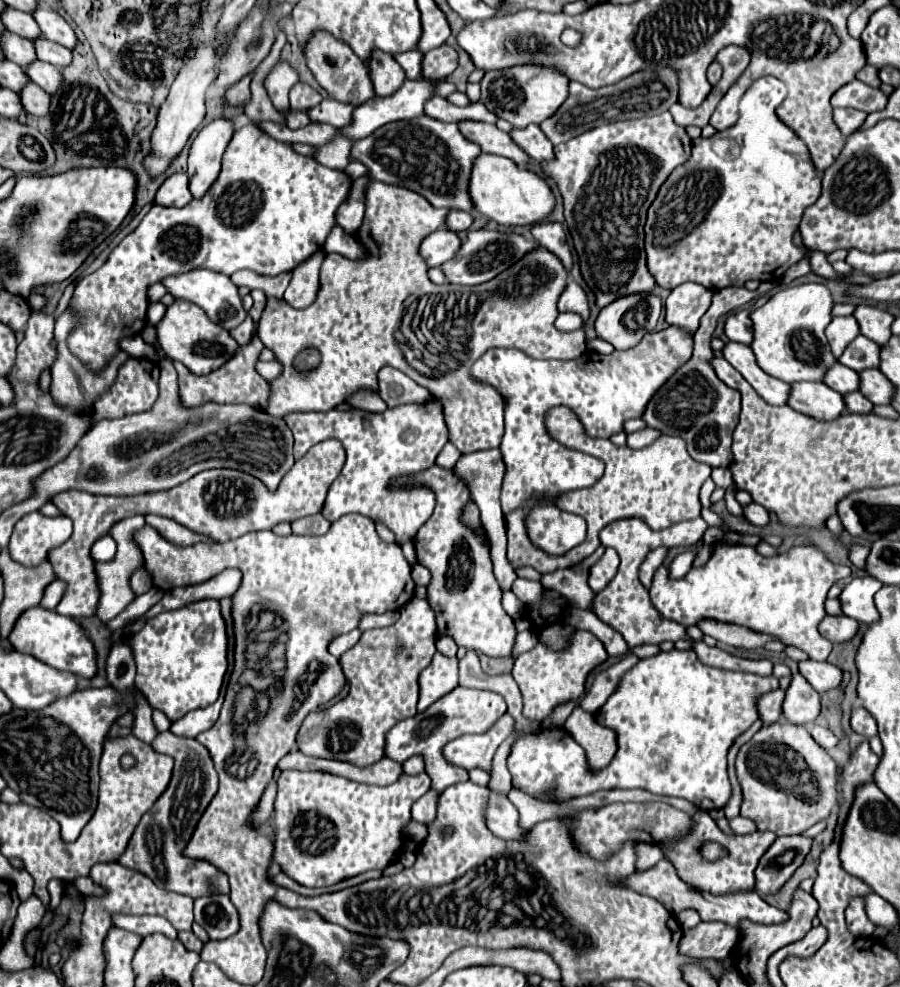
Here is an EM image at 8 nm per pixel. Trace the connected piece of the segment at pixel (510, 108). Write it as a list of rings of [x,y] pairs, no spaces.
[[[515,65],[501,71],[487,71],[481,79],[481,103],[497,117],[509,121],[515,129],[525,129],[529,123],[541,123],[553,115],[569,95],[569,79],[557,67],[545,65]]]

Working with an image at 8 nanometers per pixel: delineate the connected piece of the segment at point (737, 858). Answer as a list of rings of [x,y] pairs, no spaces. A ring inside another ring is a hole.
[[[697,811],[693,815],[693,823],[691,823],[689,831],[683,837],[669,839],[669,841],[661,843],[659,847],[661,847],[663,855],[675,865],[681,881],[685,881],[687,885],[693,885],[699,891],[707,891],[713,895],[723,895],[723,893],[729,895],[729,893],[741,893],[741,891],[755,889],[755,867],[757,867],[759,859],[763,857],[763,853],[773,843],[773,839],[775,839],[773,833],[763,833],[763,831],[755,831],[751,835],[727,835],[715,825],[715,819],[709,813]],[[701,841],[717,841],[723,847],[727,847],[729,855],[723,859],[717,859],[717,861],[705,861],[699,855]]]

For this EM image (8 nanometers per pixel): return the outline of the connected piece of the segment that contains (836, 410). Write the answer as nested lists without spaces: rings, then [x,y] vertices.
[[[809,381],[791,385],[787,405],[817,421],[833,421],[845,411],[843,395],[839,395],[825,383],[809,383]]]

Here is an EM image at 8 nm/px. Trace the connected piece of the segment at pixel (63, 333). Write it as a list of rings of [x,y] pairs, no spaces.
[[[65,311],[65,313],[55,321],[57,359],[55,359],[53,365],[51,365],[51,375],[53,375],[53,381],[51,381],[51,397],[53,397],[53,401],[55,401],[59,407],[65,407],[65,409],[69,409],[69,411],[73,411],[73,413],[87,413],[87,411],[91,411],[95,399],[101,397],[103,393],[107,393],[107,389],[111,389],[113,381],[117,379],[117,371],[119,371],[119,367],[129,359],[129,353],[125,353],[125,351],[117,353],[117,355],[109,361],[109,365],[107,365],[99,375],[91,375],[91,373],[81,365],[81,361],[79,361],[77,357],[73,357],[71,351],[65,347],[65,339],[67,339],[67,335],[69,335],[69,331],[71,331],[73,325],[75,325],[75,319],[73,319],[73,315],[71,315],[69,311]]]

